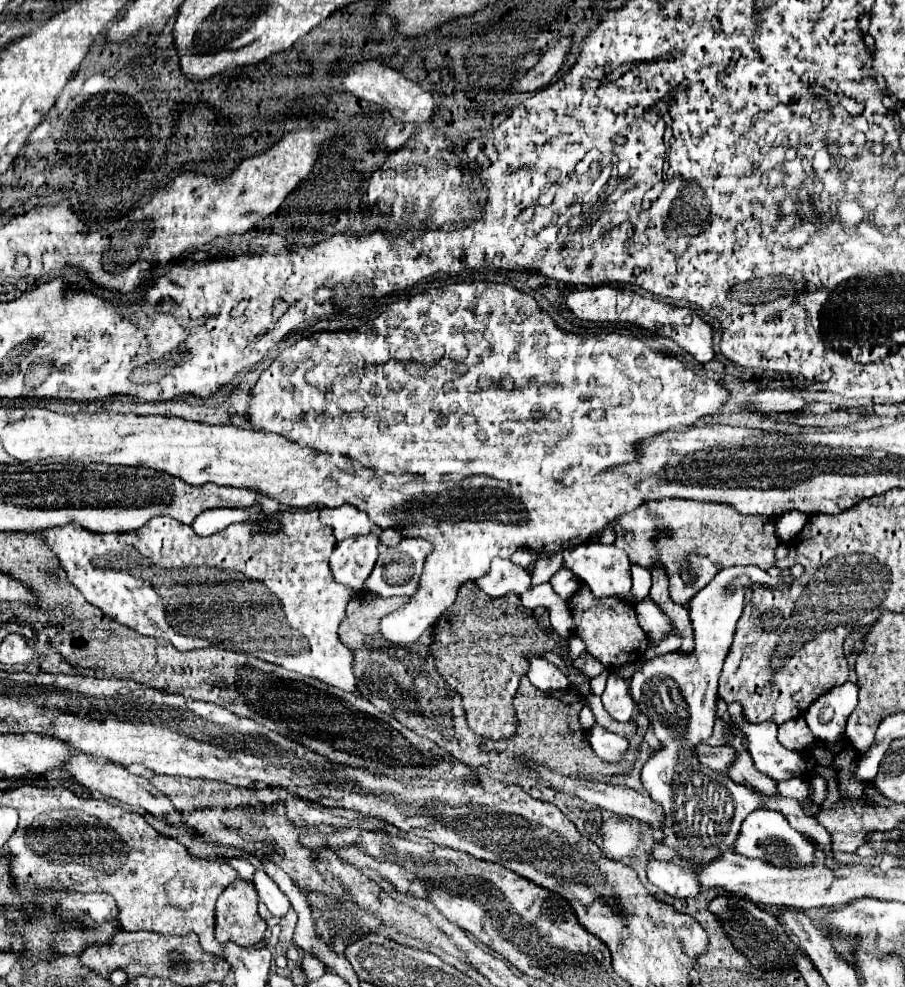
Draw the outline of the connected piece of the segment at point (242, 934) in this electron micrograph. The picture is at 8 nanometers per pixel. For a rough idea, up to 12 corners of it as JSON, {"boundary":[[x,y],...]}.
{"boundary":[[237,877],[217,899],[215,939],[251,947],[267,921]]}

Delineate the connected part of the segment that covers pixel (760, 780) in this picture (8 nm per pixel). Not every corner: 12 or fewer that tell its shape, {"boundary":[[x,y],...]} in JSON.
{"boundary":[[729,737],[739,751],[729,777],[759,793],[775,793],[775,781],[753,767],[741,739]]}

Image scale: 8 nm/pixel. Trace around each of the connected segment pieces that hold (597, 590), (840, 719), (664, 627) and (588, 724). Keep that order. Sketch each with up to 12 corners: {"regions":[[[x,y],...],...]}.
{"regions":[[[583,543],[563,553],[595,597],[633,601],[627,553]],[[847,681],[815,699],[803,717],[817,739],[843,739],[859,685]],[[650,596],[635,605],[639,625],[653,643],[673,635],[671,621]],[[585,701],[579,714],[581,727],[588,731],[595,724],[595,717]]]}

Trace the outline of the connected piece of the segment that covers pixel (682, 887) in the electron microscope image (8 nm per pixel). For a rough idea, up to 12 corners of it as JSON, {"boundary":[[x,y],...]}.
{"boundary":[[649,861],[647,879],[673,897],[695,897],[695,877],[669,863]]}

